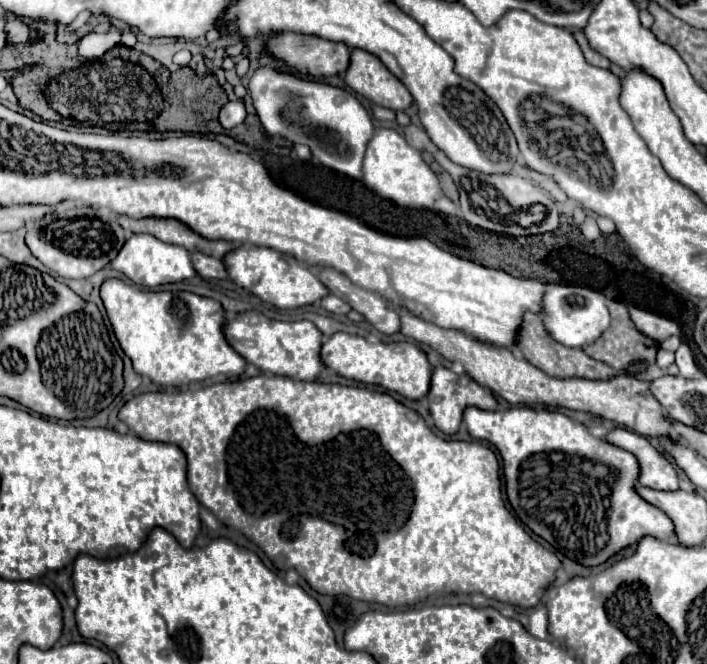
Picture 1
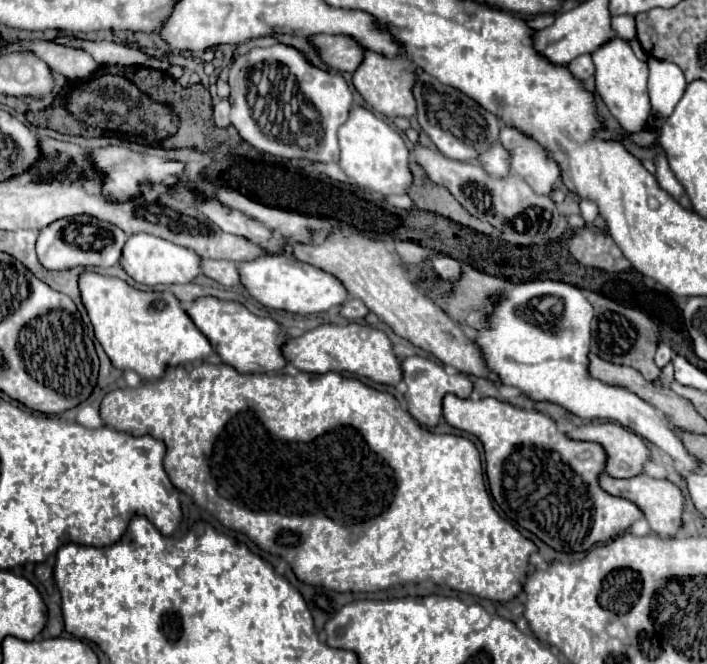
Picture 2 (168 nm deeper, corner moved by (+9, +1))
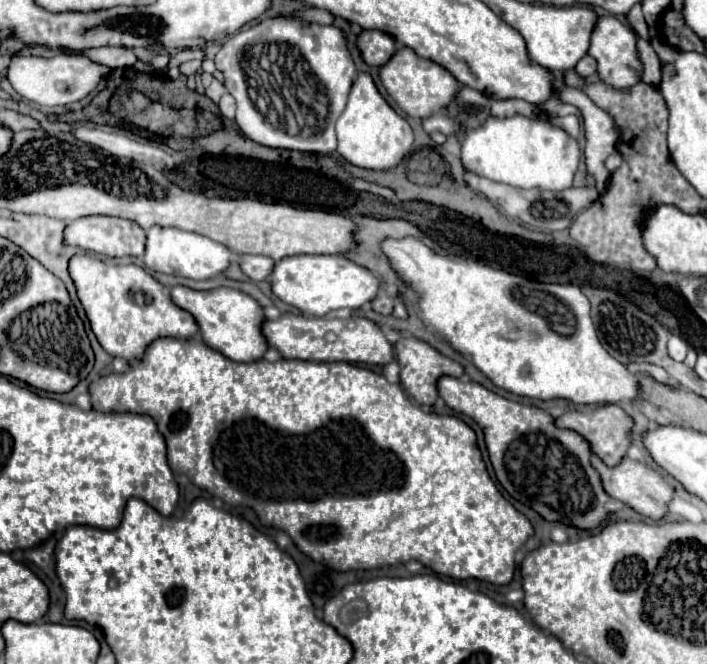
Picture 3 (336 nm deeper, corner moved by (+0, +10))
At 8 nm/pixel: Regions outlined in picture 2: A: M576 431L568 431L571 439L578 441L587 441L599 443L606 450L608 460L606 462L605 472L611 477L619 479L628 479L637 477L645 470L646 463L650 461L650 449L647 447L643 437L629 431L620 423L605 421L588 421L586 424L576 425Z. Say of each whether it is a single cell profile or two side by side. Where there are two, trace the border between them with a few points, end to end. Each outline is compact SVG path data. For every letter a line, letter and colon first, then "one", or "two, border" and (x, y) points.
A: one

